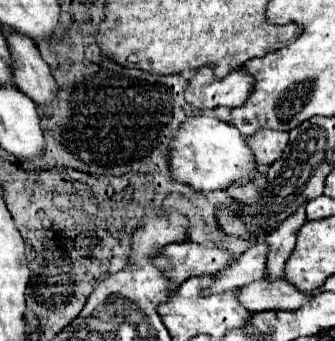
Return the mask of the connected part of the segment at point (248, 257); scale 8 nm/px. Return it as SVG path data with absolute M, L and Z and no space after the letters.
M265 242L245 250L235 266L229 266L227 270L221 270L217 274L217 280L207 288L207 292L217 294L225 290L237 290L245 284L251 284L253 280L267 278L267 254L269 246Z

